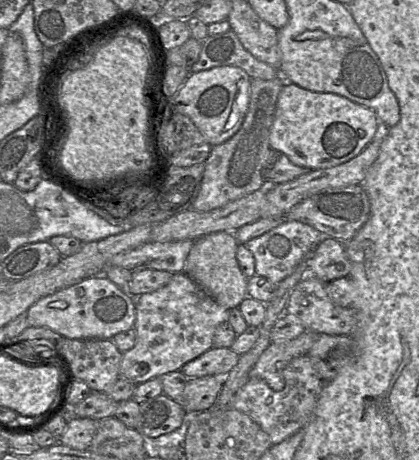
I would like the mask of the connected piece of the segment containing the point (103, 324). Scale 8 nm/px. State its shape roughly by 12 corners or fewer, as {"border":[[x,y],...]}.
{"border":[[104,274],[39,299],[28,325],[69,339],[134,327],[135,299]]}

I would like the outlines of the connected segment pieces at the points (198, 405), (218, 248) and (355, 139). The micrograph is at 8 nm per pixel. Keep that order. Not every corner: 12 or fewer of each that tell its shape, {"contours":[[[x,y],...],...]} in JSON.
{"contours":[[[223,378],[187,380],[179,403],[188,414],[215,406]],[[234,232],[194,241],[184,273],[227,309],[248,297]],[[285,81],[269,144],[307,170],[356,157],[372,109]]]}

